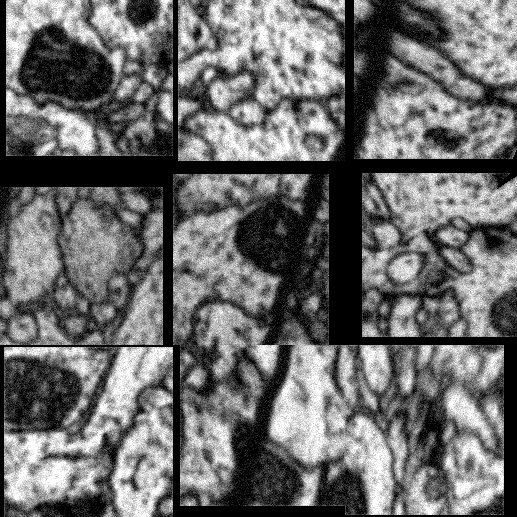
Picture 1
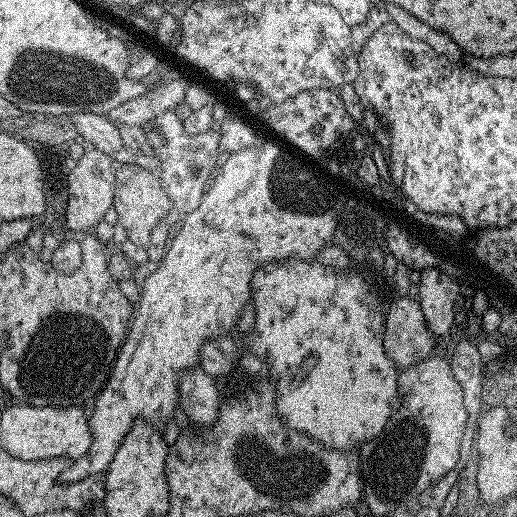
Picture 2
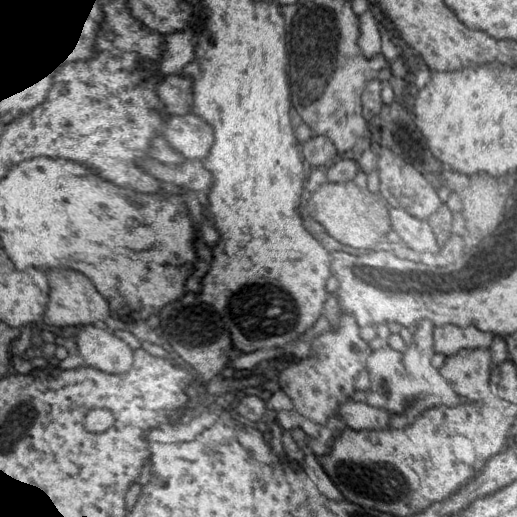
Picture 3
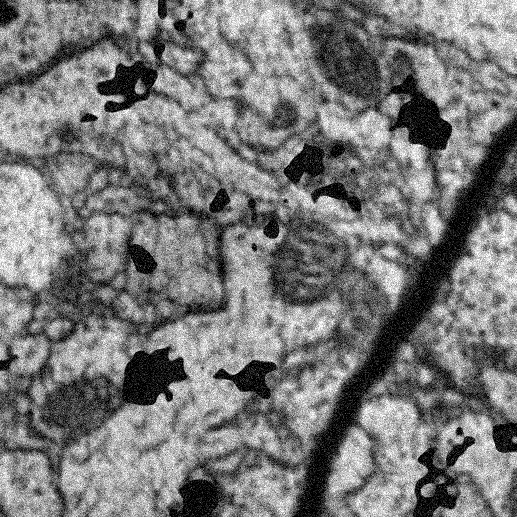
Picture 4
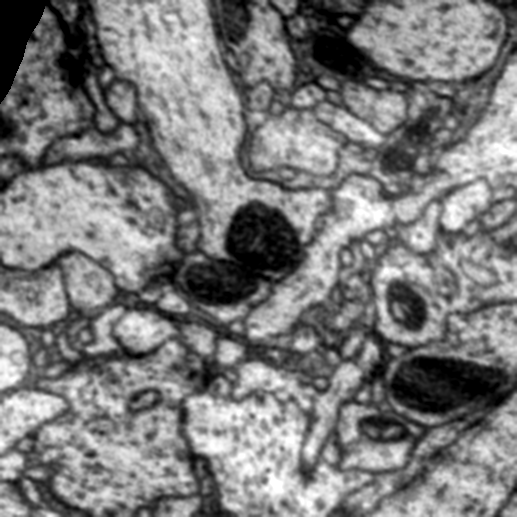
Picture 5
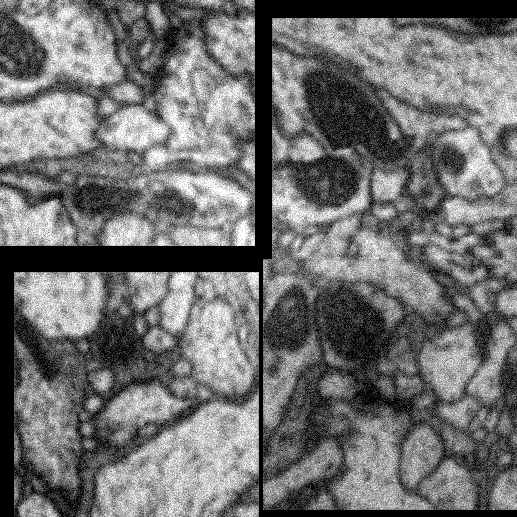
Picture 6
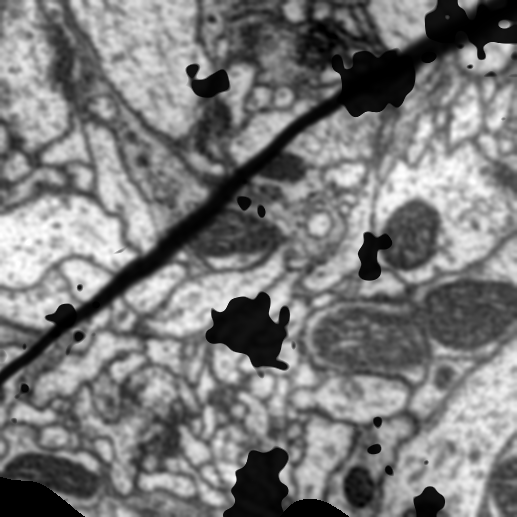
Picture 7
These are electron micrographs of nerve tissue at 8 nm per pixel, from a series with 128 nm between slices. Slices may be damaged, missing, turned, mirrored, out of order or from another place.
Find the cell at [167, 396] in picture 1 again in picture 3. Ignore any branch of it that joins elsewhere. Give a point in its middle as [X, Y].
[193, 138]

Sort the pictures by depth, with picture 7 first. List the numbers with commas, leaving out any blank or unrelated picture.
7, 6, 5, 4, 3, 2, 1

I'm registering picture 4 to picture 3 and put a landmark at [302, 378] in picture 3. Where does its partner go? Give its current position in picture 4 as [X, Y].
[337, 177]

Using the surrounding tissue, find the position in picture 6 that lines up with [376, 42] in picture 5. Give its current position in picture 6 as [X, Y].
[79, 314]

